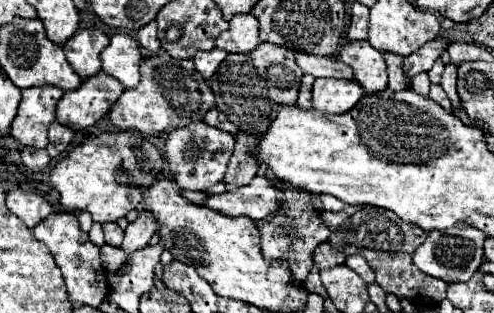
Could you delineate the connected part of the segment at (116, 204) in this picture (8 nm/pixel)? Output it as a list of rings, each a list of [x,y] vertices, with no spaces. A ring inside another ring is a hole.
[[[119,131],[119,133],[101,133],[97,137],[91,137],[83,141],[81,145],[73,147],[53,169],[51,169],[51,183],[61,195],[61,205],[67,211],[89,211],[93,215],[93,221],[107,223],[117,221],[125,217],[131,209],[137,209],[141,203],[141,193],[135,189],[137,185],[151,185],[153,179],[163,171],[163,157],[161,151],[151,145],[147,139],[143,139],[141,133],[133,131]]]

